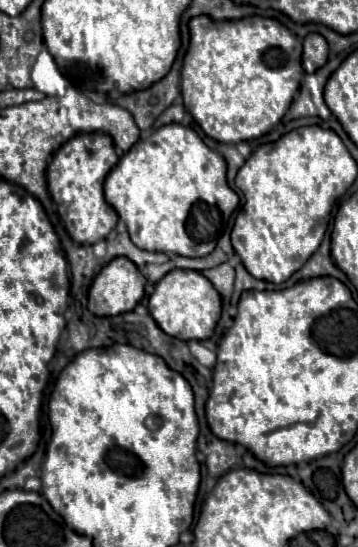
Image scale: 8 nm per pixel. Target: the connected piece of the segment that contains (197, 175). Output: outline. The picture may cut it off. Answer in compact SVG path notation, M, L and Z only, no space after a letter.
M182 124L162 126L150 138L140 140L130 152L126 152L108 174L104 194L106 202L114 206L120 220L128 226L128 234L138 248L164 254L172 252L188 258L204 258L216 248L232 212L240 204L238 194L226 182L224 158L210 150L192 128Z

